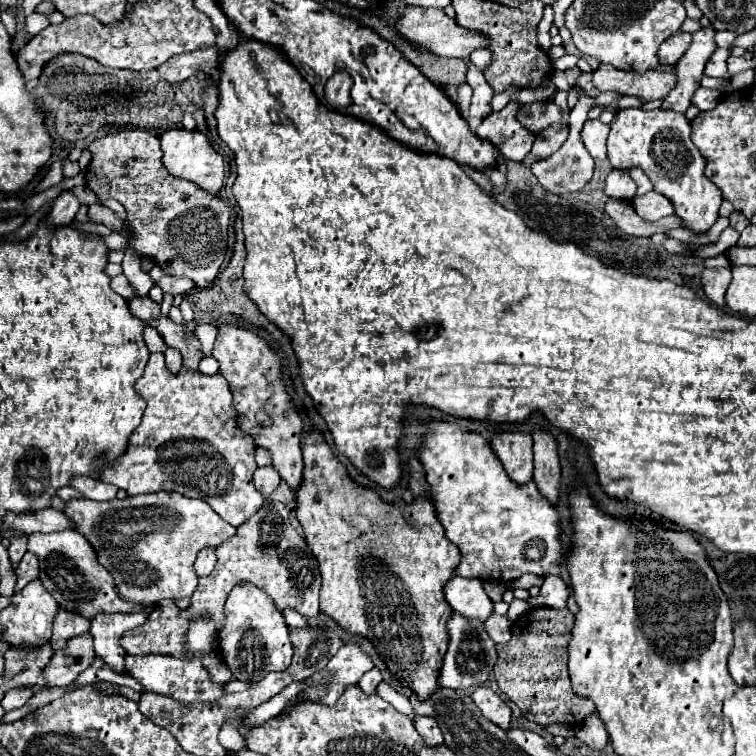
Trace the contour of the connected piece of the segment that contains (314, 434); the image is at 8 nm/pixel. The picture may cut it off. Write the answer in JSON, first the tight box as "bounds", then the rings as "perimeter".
{"bounds":[296,429,460,699],"perimeter":[[[318,429],[304,433],[302,451],[304,479],[296,491],[296,519],[304,527],[306,543],[316,555],[322,573],[320,611],[336,619],[346,631],[370,639],[402,685],[426,699],[438,689],[436,675],[448,647],[446,621],[452,609],[444,599],[442,587],[452,577],[456,563],[460,563],[460,551],[446,539],[428,497],[414,497],[408,505],[382,501],[372,487],[362,487],[348,475]]]}

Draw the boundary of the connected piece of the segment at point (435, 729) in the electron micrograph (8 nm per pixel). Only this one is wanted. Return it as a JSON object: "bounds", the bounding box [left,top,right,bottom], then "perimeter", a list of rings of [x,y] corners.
{"bounds":[414,717,444,745],"perimeter":[[[416,717],[414,727],[416,727],[416,731],[420,733],[420,737],[424,739],[426,745],[440,745],[444,741],[442,731],[432,717]]]}

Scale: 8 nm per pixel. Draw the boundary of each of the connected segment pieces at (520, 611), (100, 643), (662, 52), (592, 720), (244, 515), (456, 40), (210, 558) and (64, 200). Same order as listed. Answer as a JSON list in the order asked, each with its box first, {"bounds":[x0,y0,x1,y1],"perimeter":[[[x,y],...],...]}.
[{"bounds":[507,598,530,619],"perimeter":[[[514,598],[509,604],[507,615],[509,619],[518,619],[530,609],[527,601]]]},{"bounds":[90,613,148,671],"perimeter":[[[98,613],[92,617],[90,633],[94,637],[96,655],[100,655],[112,671],[124,671],[124,649],[120,645],[122,635],[140,627],[146,617],[148,613]]]},{"bounds":[658,31,690,65],"perimeter":[[[676,31],[676,35],[670,35],[660,47],[658,47],[658,59],[660,65],[676,65],[678,59],[684,55],[690,43],[690,33]]]},{"bounds":[576,711,608,749],"perimeter":[[[594,711],[592,715],[588,715],[582,725],[576,727],[576,737],[578,737],[584,745],[588,745],[588,747],[592,747],[592,749],[602,749],[602,747],[606,745],[608,733],[606,733],[606,727],[604,727],[604,723],[602,723],[602,719],[598,717],[596,711]]]},{"bounds":[98,353,264,527],"perimeter":[[[150,353],[144,367],[144,375],[136,381],[136,391],[146,401],[146,411],[142,415],[140,427],[132,433],[126,451],[110,465],[100,467],[98,479],[124,489],[128,495],[154,493],[154,491],[176,491],[194,499],[204,499],[224,521],[238,527],[264,503],[264,497],[252,483],[252,473],[256,471],[254,461],[254,441],[250,435],[236,427],[236,411],[232,411],[232,391],[224,377],[204,375],[182,367],[178,375],[172,375],[164,363],[162,353]]]},{"bounds":[396,7,488,57],"perimeter":[[[408,7],[404,15],[398,17],[396,29],[402,37],[406,37],[410,43],[420,45],[428,49],[434,55],[440,57],[470,57],[474,49],[488,47],[488,39],[480,31],[470,31],[456,23],[456,19],[448,17],[444,9],[424,9],[424,7]]]},{"bounds":[194,547,216,577],"perimeter":[[[204,547],[200,549],[198,553],[198,559],[194,563],[194,569],[196,569],[196,575],[198,577],[204,577],[204,575],[210,575],[216,567],[216,547]]]},{"bounds":[50,191,80,225],"perimeter":[[[62,191],[54,203],[52,203],[52,211],[50,211],[50,223],[52,225],[66,225],[74,219],[74,215],[80,209],[80,201],[72,191]]]}]

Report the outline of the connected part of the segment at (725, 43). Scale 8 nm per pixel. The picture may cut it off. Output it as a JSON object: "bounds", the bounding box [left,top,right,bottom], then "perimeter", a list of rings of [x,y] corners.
{"bounds":[716,29,738,49],"perimeter":[[[726,29],[726,31],[718,31],[716,33],[716,45],[718,47],[726,47],[726,49],[732,49],[734,47],[734,41],[736,41],[738,33],[732,31],[732,29]]]}

